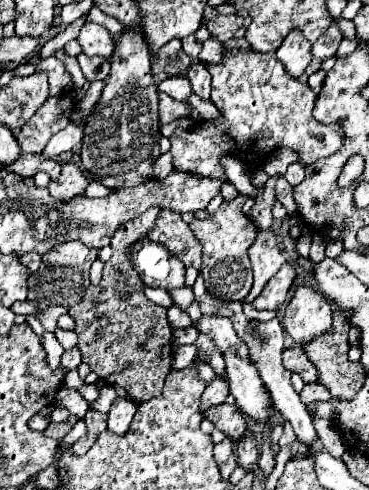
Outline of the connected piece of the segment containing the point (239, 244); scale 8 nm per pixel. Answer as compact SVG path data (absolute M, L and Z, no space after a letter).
M239 196L231 202L223 202L221 208L211 214L207 220L193 220L189 226L197 240L203 246L203 262L201 262L201 276L205 278L205 288L217 296L219 300L243 300L253 284L251 262L247 256L249 246L257 238L257 226L249 216L243 214L241 206L245 204L247 196Z

